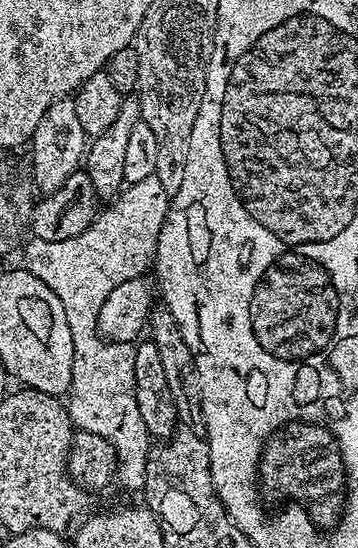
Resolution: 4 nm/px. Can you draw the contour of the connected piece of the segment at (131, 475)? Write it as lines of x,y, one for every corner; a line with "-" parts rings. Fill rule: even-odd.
148,177
142,179
140,183
131,183
125,185
121,192
117,194
113,205
110,209
102,208
98,212
97,220
93,222
91,227
87,227
87,231
83,231
83,235
75,235
75,239
59,239
58,241
48,241
47,239
39,239
33,237
26,240
23,245
23,254
25,253
24,268
28,269
31,275
35,275
39,279
43,279
43,283
47,283
47,287
51,287
51,291
55,291
55,295
59,295
59,303
63,303
63,311
67,311
67,324
71,326
71,343
73,344
73,370
71,371
71,387
67,394
67,408
69,410
69,418
74,423
74,426
82,433
90,433
91,435
103,435
105,439
111,442
117,452
117,481
120,484
125,484
129,489
144,490
145,487
145,472
147,471
147,459
151,448
151,438
147,427
143,423
143,415
139,415
139,403
135,395
135,353
136,348
127,341
115,341
106,343
103,340
103,334
97,327
99,313
103,307
103,303
111,291
115,291
115,287
119,287
119,283
127,283
128,281
136,281
144,278
145,272
150,272
151,266
154,264
157,255
157,240
159,239
159,231
163,227
163,223
167,219
167,211
169,210
169,202
171,194
163,191
163,183
159,183
157,177

